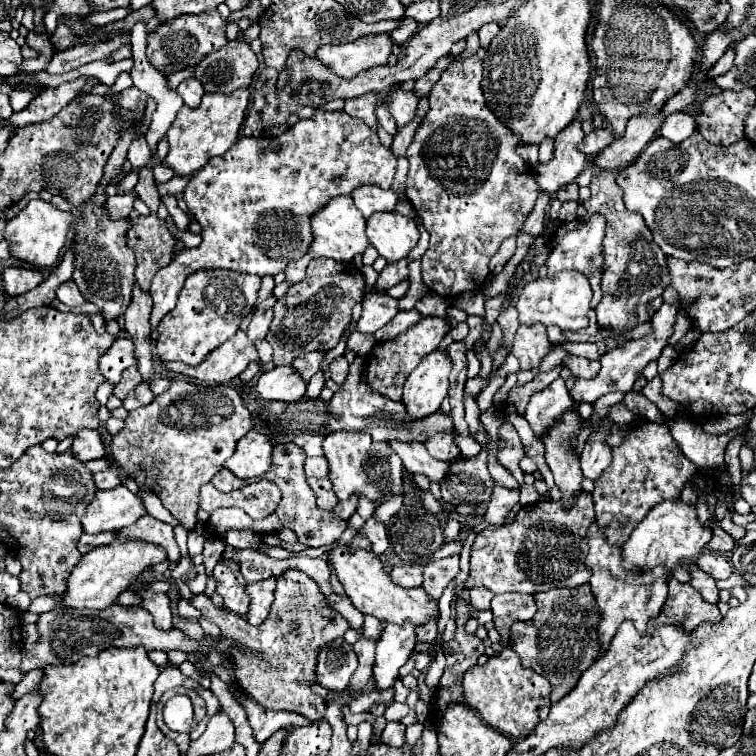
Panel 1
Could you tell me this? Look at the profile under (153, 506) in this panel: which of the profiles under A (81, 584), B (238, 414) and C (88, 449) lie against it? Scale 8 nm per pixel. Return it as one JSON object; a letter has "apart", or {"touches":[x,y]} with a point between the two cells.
{"A":"apart","B":{"touches":[161,502]},"C":"apart"}

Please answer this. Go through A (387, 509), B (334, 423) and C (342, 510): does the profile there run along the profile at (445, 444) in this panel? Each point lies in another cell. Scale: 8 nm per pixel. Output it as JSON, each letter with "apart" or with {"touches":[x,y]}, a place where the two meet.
{"A":"apart","B":{"touches":[438,435]},"C":"apart"}

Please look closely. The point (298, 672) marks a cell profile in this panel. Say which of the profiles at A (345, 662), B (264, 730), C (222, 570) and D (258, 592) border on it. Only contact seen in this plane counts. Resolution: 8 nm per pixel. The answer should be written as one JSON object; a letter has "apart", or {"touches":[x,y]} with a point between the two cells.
{"A":{"touches":[319,652]},"B":{"touches":[268,709]},"C":{"touches":[232,611]},"D":{"touches":[269,608]}}

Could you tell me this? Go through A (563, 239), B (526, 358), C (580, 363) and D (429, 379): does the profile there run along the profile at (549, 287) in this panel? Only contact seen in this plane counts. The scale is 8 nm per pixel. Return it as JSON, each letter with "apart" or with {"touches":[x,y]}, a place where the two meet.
{"A":{"touches":[581,273]},"B":{"touches":[533,323]},"C":"apart","D":"apart"}

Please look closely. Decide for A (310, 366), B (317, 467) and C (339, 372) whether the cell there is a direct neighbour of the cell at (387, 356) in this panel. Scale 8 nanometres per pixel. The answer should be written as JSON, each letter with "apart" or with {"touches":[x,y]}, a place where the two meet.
{"A":"apart","B":"apart","C":"apart"}

